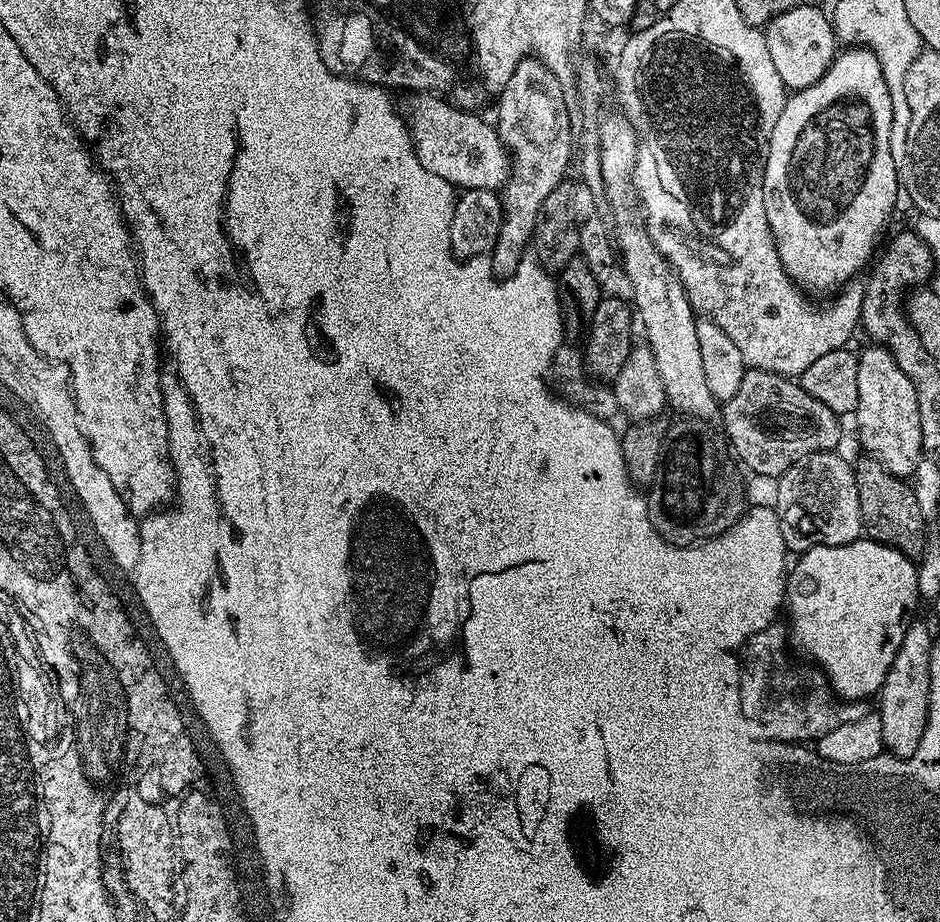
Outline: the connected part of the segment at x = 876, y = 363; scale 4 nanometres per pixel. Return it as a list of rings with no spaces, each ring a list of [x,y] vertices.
[[[868,346],[865,352],[859,353],[858,362],[858,406],[854,413],[856,428],[860,431],[860,444],[867,455],[873,456],[890,474],[901,478],[912,478],[916,475],[916,467],[920,464],[924,443],[922,442],[922,426],[918,418],[918,394],[914,382],[898,366],[892,353],[884,346]]]

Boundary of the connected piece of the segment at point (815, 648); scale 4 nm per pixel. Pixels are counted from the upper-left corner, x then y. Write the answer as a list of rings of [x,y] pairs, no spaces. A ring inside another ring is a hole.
[[[861,538],[843,544],[842,546],[822,546],[814,545],[810,550],[799,553],[796,565],[791,565],[790,571],[786,576],[786,613],[792,619],[790,623],[790,640],[793,645],[796,644],[809,656],[811,663],[819,667],[820,671],[828,677],[829,684],[832,685],[833,692],[844,702],[864,702],[867,696],[875,697],[879,693],[882,682],[886,682],[886,674],[890,674],[890,662],[894,662],[894,654],[898,654],[898,646],[902,646],[902,638],[906,634],[908,625],[913,623],[916,612],[916,603],[921,603],[921,596],[918,588],[917,565],[913,557],[905,552],[898,551],[897,548],[891,548],[885,544],[879,544],[876,540]]]

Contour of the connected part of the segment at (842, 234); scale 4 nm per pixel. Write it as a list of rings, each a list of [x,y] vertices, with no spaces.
[[[848,46],[833,59],[826,74],[818,78],[810,86],[793,91],[784,101],[782,114],[778,114],[778,122],[772,131],[772,137],[768,143],[768,157],[764,167],[764,185],[762,194],[766,202],[766,222],[770,222],[772,237],[778,250],[778,258],[782,260],[782,266],[786,274],[805,293],[832,292],[843,289],[849,280],[857,275],[856,272],[868,259],[871,261],[872,247],[896,204],[896,192],[898,196],[898,160],[890,150],[890,134],[892,133],[892,107],[890,106],[890,90],[886,90],[886,78],[882,74],[882,66],[878,58],[868,48],[863,46]]]

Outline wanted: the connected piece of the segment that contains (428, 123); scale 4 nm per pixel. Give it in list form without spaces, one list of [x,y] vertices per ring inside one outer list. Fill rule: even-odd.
[[[412,94],[407,99],[408,132],[412,135],[418,162],[422,162],[430,174],[446,178],[457,190],[503,189],[512,175],[512,157],[489,121],[487,124],[475,111],[461,110],[436,94]]]

